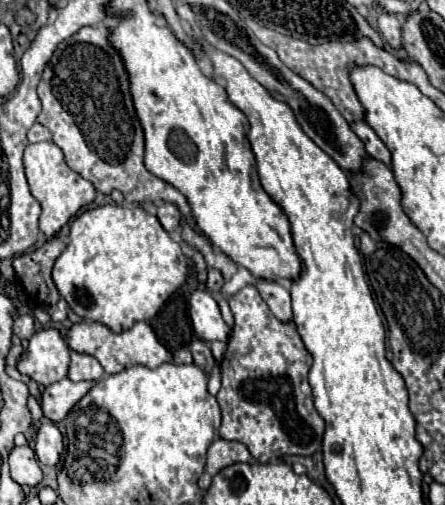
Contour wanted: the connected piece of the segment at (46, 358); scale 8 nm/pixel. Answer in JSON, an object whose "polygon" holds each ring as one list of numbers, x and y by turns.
{"polygon":[[49,327,33,333,27,345,27,359,17,363,17,369,47,387,67,377,69,371,69,347,63,335]]}

